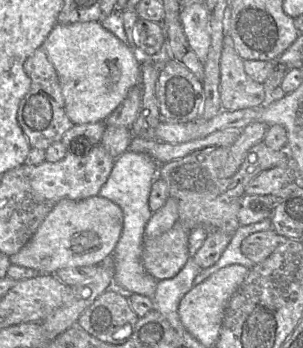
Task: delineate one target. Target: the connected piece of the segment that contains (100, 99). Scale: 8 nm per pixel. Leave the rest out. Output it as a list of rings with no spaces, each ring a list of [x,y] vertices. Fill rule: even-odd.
[[[100,21],[56,24],[46,37],[42,48],[57,72],[65,112],[74,125],[104,121],[125,99],[129,90],[141,81],[142,56],[106,30]]]

